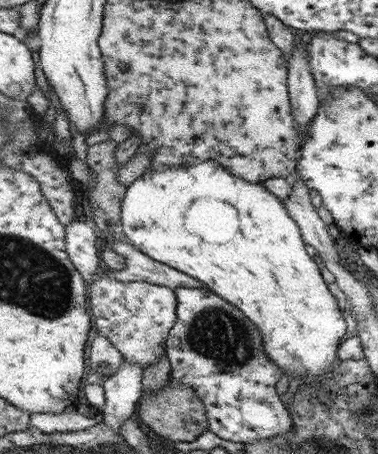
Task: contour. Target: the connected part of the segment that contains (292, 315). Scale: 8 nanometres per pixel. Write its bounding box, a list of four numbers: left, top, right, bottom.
[120,159,346,385]

